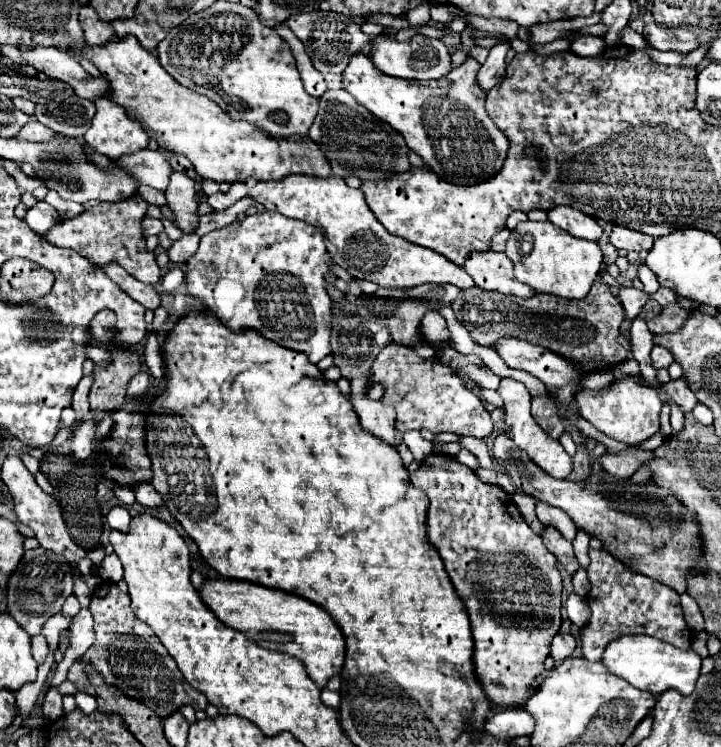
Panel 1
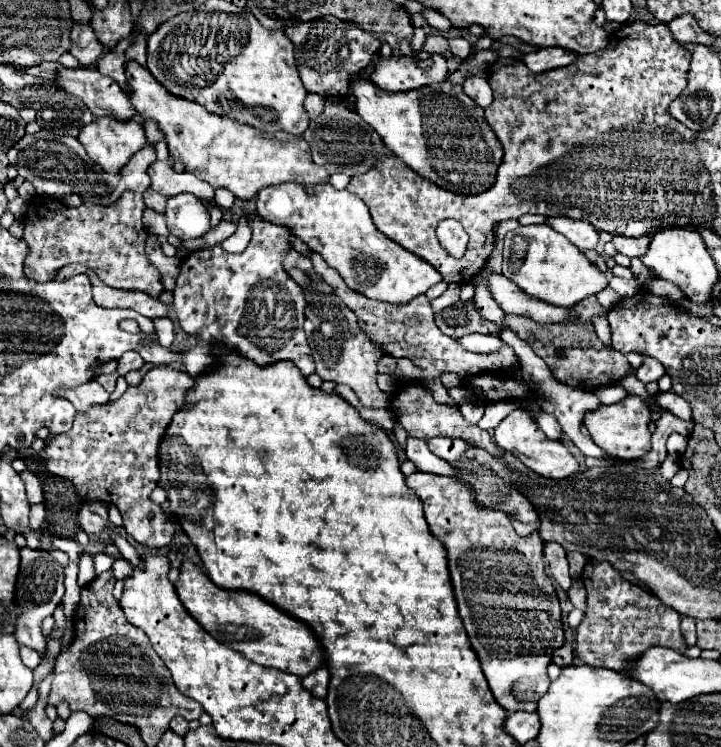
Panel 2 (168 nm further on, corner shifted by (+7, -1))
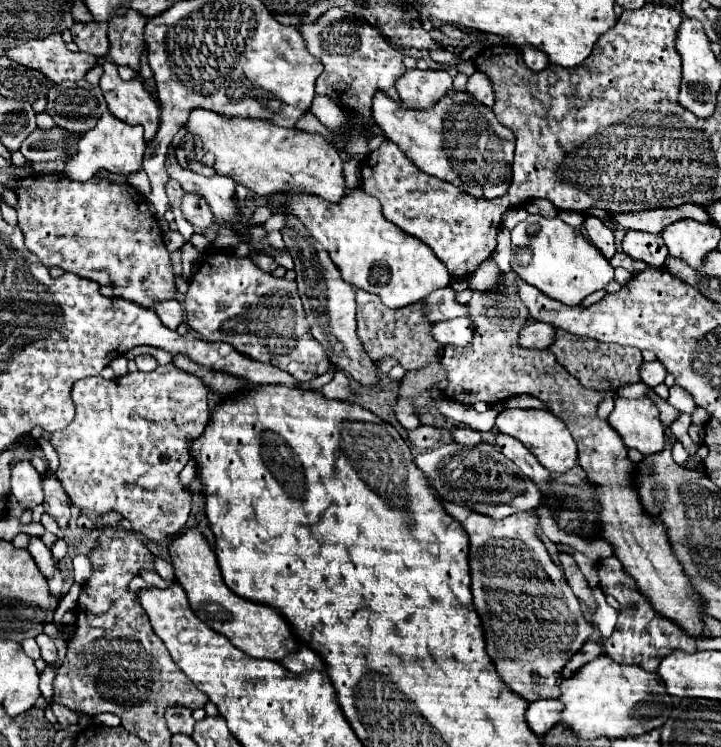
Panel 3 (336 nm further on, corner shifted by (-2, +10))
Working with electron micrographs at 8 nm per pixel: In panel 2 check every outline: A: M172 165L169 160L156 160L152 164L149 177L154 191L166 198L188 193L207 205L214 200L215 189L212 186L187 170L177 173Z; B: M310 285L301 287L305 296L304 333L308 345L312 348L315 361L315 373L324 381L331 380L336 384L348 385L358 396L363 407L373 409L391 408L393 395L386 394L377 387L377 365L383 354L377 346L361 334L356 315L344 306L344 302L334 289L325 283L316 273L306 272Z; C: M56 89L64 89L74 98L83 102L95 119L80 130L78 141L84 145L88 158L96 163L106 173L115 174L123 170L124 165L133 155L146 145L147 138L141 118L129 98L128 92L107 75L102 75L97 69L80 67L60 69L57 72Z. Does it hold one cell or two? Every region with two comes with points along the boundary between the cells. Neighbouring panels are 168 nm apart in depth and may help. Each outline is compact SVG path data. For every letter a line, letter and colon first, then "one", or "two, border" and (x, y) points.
A: one
B: one
C: two, border (95, 118), (112, 117), (121, 121), (129, 121), (131, 119), (140, 121)

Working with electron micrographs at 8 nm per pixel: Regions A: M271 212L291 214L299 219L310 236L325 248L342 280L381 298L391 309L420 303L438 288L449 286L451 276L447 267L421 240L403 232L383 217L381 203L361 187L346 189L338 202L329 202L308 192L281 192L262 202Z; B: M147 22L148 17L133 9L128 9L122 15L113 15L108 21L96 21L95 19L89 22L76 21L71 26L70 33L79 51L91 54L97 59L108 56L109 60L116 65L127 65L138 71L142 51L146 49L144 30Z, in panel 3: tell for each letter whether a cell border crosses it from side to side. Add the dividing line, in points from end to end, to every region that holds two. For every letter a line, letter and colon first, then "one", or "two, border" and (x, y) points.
A: one
B: two, border (108, 21), (106, 34), (109, 48), (107, 55)

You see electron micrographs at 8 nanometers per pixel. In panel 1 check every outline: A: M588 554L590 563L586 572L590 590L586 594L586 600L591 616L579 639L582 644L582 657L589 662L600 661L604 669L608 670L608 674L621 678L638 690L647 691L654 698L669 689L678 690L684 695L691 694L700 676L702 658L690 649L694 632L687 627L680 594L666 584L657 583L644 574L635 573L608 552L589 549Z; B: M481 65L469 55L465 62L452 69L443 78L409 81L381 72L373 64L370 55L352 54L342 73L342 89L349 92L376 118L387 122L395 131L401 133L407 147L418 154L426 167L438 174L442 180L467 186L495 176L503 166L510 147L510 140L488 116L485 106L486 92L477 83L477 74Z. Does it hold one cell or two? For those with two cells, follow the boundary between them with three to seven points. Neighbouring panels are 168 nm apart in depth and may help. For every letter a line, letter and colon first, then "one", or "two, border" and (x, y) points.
A: two, border (689, 649), (681, 649), (647, 633), (630, 633), (613, 638), (603, 648), (600, 660)
B: one

